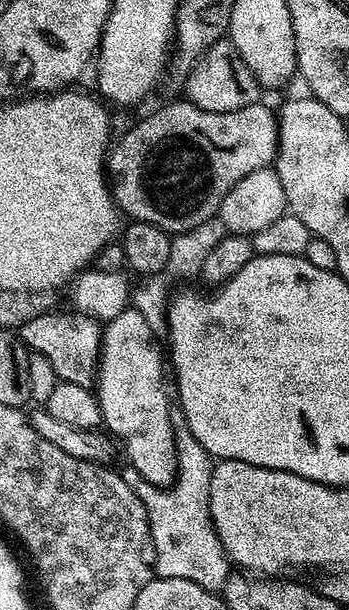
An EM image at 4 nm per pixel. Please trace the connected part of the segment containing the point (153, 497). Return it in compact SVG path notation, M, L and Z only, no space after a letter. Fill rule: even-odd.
M172 410L171 424L177 449L177 473L174 483L170 487L155 487L149 481L145 481L145 477L141 477L141 473L137 473L137 469L133 469L130 465L124 466L121 474L125 485L129 485L129 489L133 489L133 493L137 493L137 497L141 497L147 510L151 536L155 546L156 576L160 579L181 577L181 581L193 581L197 585L201 585L201 589L209 589L219 593L226 588L233 567L223 552L223 546L219 535L215 532L215 526L209 513L209 481L211 480L213 456L205 449L205 445L201 445L201 441L197 441L197 437L193 437L193 429L189 429L189 421L185 421L183 411Z

